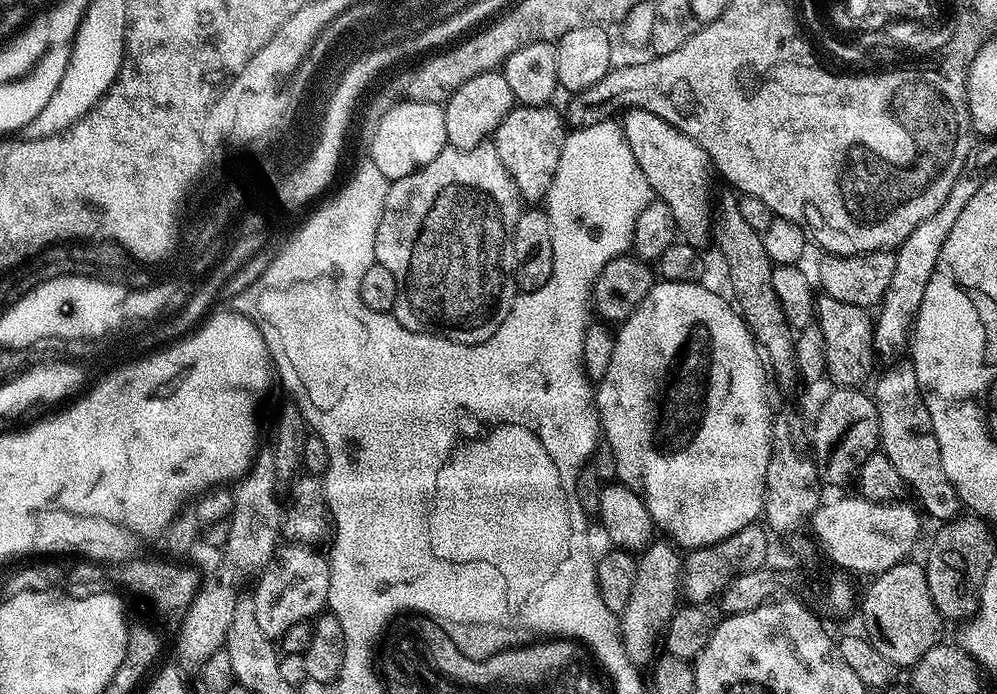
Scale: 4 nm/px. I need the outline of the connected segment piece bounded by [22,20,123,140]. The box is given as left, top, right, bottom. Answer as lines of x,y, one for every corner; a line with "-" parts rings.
80,20
70,49
62,82
54,90
50,102
22,129
23,139
41,140
67,132
71,124
78,123
104,97
120,73
120,60
123,57
120,24
85,24

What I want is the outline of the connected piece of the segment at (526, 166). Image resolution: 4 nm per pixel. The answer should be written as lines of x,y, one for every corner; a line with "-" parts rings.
552,106
513,107
512,111
506,114
506,118
502,118
494,133
496,153
498,158
502,158
502,166
506,166
506,174
510,174
521,201
532,206
539,205
547,197
566,139
565,123
561,113
554,109

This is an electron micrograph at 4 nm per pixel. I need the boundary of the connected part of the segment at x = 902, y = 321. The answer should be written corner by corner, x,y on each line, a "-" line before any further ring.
965,164
950,194
946,194
946,202
942,202
939,210
930,218
926,218
926,222
918,222
918,226
914,226
914,230
910,230
908,237
895,249
894,278
890,278
890,286
874,320
874,336
877,341
900,340
909,335
922,306
922,294
926,294
926,282
930,282
930,274
934,274
934,266
938,266
938,254
942,254
942,245
946,243
946,238
950,238
954,222
958,222
958,217
961,216
962,210
966,210
970,198
978,194
980,183
974,182
972,178
976,178
976,172
970,165

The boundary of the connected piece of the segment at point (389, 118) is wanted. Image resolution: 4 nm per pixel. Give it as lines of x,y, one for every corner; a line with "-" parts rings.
402,102
396,104
385,116
377,119
376,132
370,136
372,156
370,163
378,166
389,182
401,180
406,174
416,172
426,162
434,162
448,144
446,118
439,104
430,102

